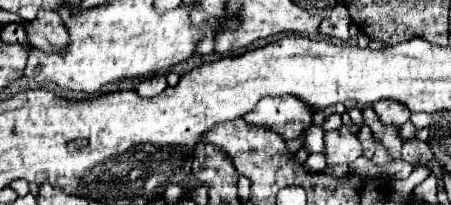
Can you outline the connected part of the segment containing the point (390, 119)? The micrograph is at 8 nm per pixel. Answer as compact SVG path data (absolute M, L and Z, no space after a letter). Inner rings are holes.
M374 102L372 110L376 112L378 120L384 124L384 126L402 126L404 122L410 120L410 110L406 110L406 106L402 106L400 102Z

